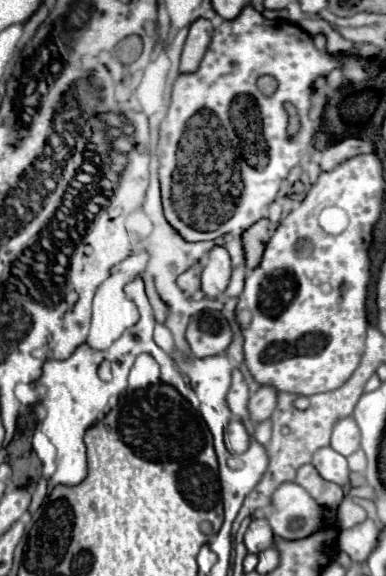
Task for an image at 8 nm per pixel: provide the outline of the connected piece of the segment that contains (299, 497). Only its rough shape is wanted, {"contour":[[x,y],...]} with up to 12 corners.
{"contour":[[296,482],[272,498],[270,528],[300,540],[322,526],[322,506]]}

